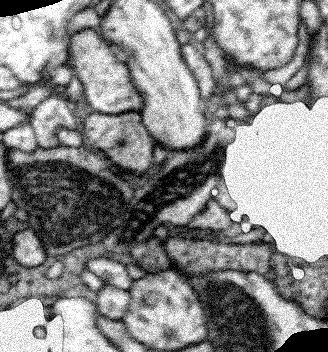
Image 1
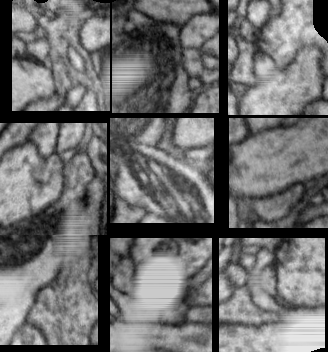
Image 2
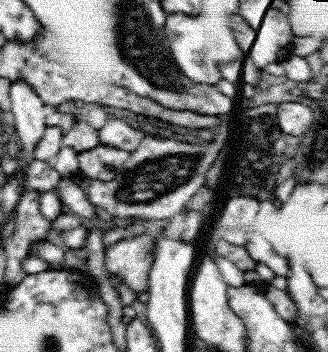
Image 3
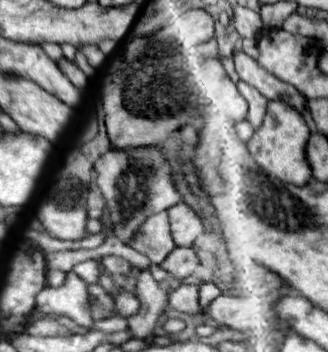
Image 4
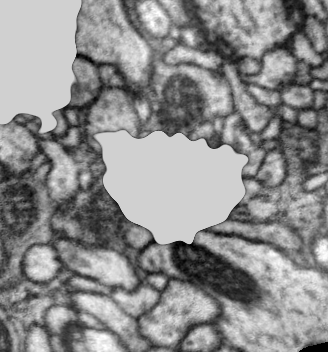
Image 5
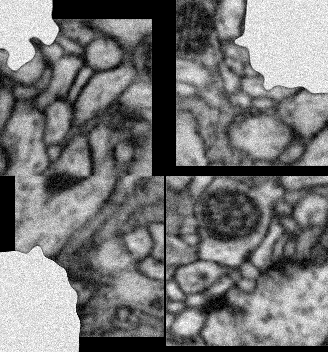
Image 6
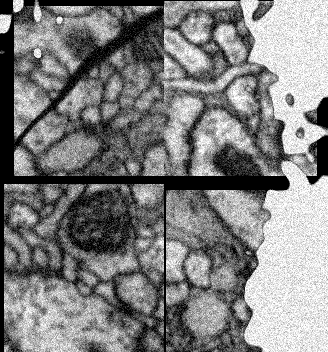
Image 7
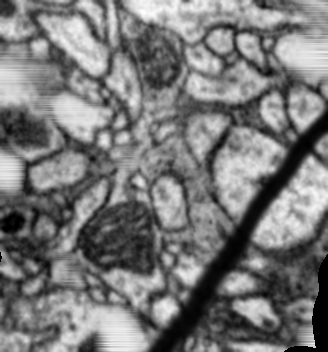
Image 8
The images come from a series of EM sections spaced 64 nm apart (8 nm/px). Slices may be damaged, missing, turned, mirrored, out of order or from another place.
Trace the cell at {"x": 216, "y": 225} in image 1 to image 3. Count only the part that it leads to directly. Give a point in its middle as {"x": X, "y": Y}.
{"x": 115, "y": 134}

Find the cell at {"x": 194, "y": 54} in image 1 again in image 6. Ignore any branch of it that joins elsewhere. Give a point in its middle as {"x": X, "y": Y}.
{"x": 234, "y": 221}

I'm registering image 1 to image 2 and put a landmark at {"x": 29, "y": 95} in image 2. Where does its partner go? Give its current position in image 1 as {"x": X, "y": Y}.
{"x": 84, "y": 325}

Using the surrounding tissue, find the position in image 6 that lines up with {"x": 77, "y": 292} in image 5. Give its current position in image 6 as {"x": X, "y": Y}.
{"x": 71, "y": 74}

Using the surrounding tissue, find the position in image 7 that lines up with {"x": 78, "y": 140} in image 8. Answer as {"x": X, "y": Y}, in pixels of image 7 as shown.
{"x": 72, "y": 126}

